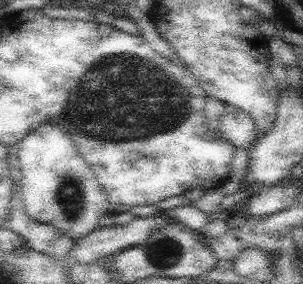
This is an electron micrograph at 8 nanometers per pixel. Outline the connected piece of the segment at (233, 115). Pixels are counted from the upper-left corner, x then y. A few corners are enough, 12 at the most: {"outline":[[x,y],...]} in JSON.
{"outline":[[225,105],[218,132],[234,148],[257,140],[254,118]]}

